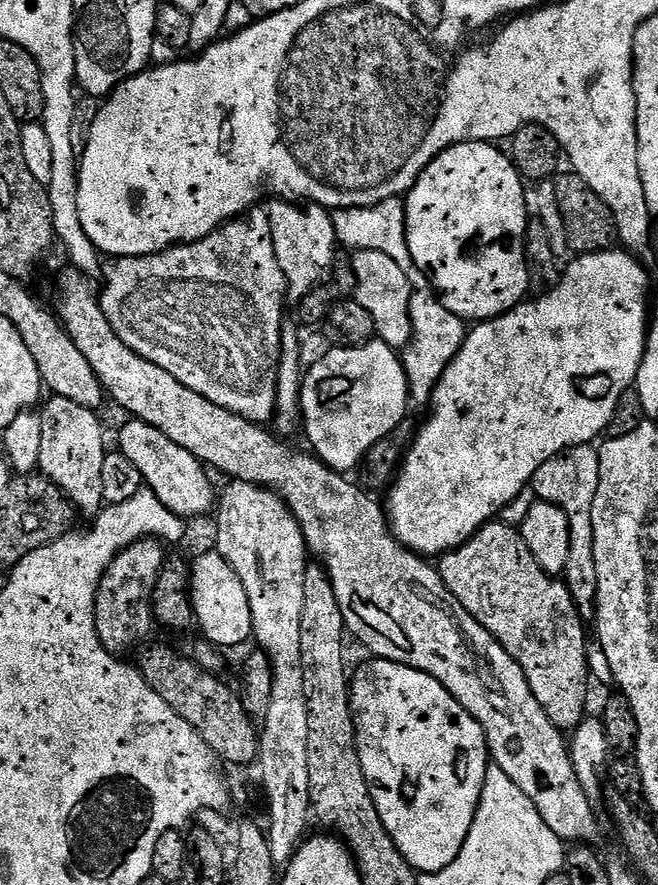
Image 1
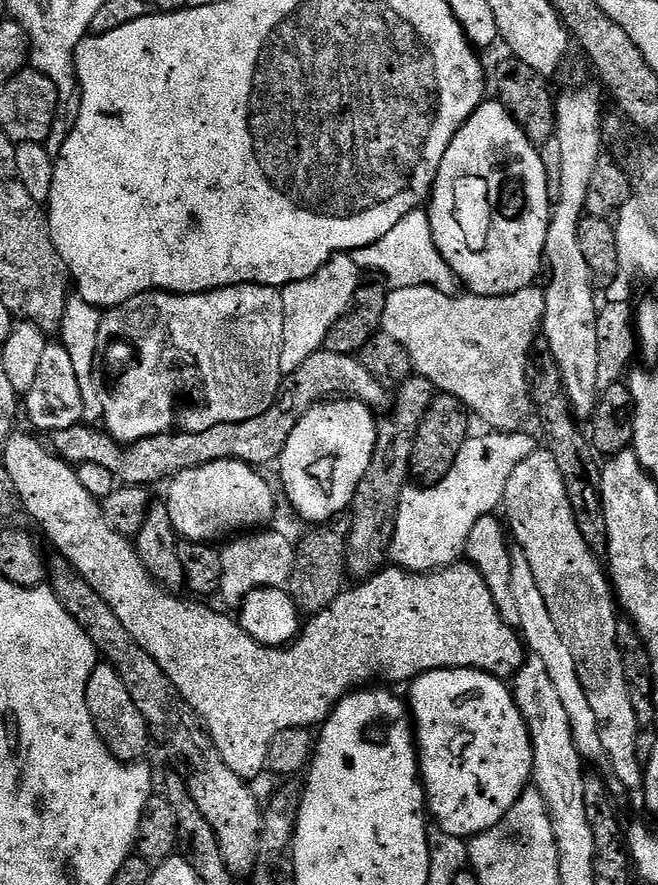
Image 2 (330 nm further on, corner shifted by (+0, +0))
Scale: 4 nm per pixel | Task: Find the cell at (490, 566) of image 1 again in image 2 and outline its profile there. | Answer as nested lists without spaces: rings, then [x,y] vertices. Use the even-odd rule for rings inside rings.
[[[21,430],[17,431],[9,438],[8,445],[2,454],[2,462],[6,466],[6,474],[10,474],[10,478],[14,482],[14,490],[20,499],[21,509],[25,513],[28,511],[36,519],[37,526],[52,539],[52,544],[56,547],[55,551],[63,556],[64,559],[70,561],[78,570],[78,574],[82,574],[82,578],[86,582],[90,582],[90,586],[94,586],[94,590],[98,590],[98,594],[108,603],[110,610],[114,610],[114,615],[118,617],[118,622],[122,622],[122,626],[126,626],[126,630],[130,633],[130,638],[134,638],[134,642],[138,642],[138,646],[142,646],[142,650],[146,650],[146,654],[150,654],[150,658],[154,658],[154,662],[158,662],[158,666],[162,666],[166,678],[170,678],[170,682],[174,682],[178,694],[182,694],[184,701],[192,707],[192,711],[202,721],[208,735],[212,737],[218,754],[222,754],[222,762],[226,762],[226,766],[230,766],[230,770],[234,770],[234,774],[238,774],[238,778],[255,782],[263,772],[266,772],[268,768],[268,751],[272,749],[274,738],[278,734],[282,734],[282,730],[290,730],[291,728],[312,730],[317,726],[323,725],[328,715],[332,713],[337,704],[349,692],[363,689],[373,682],[387,682],[389,685],[400,684],[403,680],[411,682],[416,677],[421,676],[423,672],[433,672],[439,668],[473,668],[491,676],[512,678],[519,672],[520,667],[524,665],[526,645],[519,631],[513,625],[504,621],[498,606],[494,602],[494,598],[490,594],[490,586],[486,586],[480,571],[467,562],[457,562],[451,564],[448,568],[442,568],[434,572],[405,572],[403,568],[385,566],[375,576],[357,583],[355,585],[357,588],[352,588],[352,586],[345,587],[344,591],[338,594],[338,598],[334,598],[334,602],[330,606],[326,606],[326,610],[315,613],[309,619],[312,621],[309,624],[307,621],[303,625],[300,635],[291,644],[278,648],[269,648],[266,644],[259,644],[254,638],[250,638],[246,634],[246,630],[240,627],[233,617],[231,620],[230,617],[223,616],[222,613],[215,612],[212,608],[207,608],[204,605],[207,603],[197,602],[192,598],[183,600],[180,594],[173,594],[171,591],[164,589],[149,574],[146,566],[142,566],[142,558],[136,552],[135,543],[129,537],[118,534],[118,530],[114,530],[114,526],[110,526],[110,522],[104,513],[103,503],[93,498],[90,490],[86,490],[86,486],[82,486],[82,482],[78,482],[76,468],[56,455],[49,445],[47,448],[39,440],[39,438],[41,439],[39,435],[36,436],[27,436]]]

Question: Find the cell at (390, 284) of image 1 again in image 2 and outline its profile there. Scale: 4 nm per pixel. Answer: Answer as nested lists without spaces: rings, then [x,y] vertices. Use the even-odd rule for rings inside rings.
[[[430,286],[393,287],[391,291],[384,300],[379,327],[394,338],[394,342],[400,343],[406,354],[410,354],[413,373],[430,381],[437,393],[458,398],[475,419],[477,416],[485,420],[489,429],[497,432],[521,431],[525,427],[524,419],[534,408],[528,390],[528,370],[534,352],[532,343],[536,336],[538,340],[541,335],[544,322],[544,288],[523,288],[509,296],[451,296]]]

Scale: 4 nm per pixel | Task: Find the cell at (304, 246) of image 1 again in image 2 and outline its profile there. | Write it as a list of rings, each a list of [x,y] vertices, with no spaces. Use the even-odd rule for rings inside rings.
[[[337,254],[327,260],[310,278],[302,278],[302,282],[294,282],[283,289],[284,297],[284,333],[282,334],[282,366],[281,373],[287,374],[298,370],[310,354],[321,351],[326,342],[326,334],[334,326],[334,322],[342,319],[353,307],[356,291],[360,288],[362,269],[354,263],[351,255]]]

